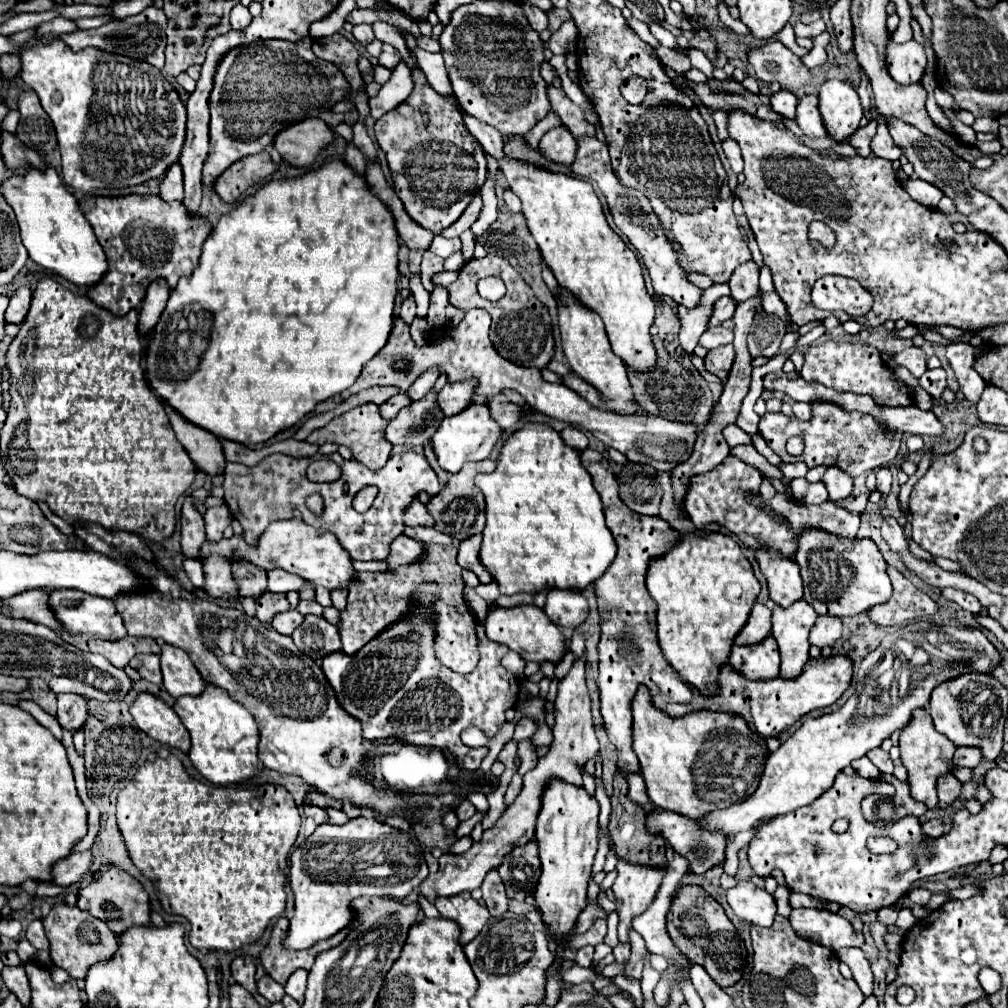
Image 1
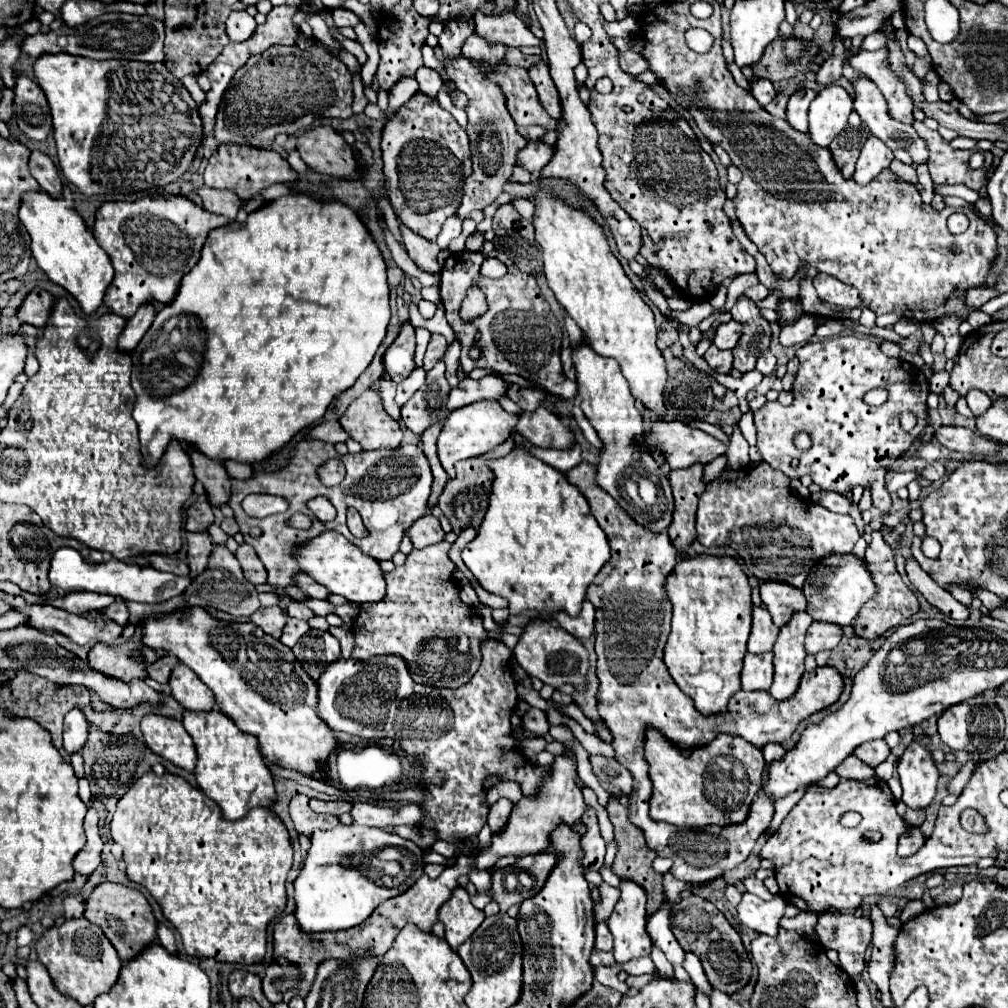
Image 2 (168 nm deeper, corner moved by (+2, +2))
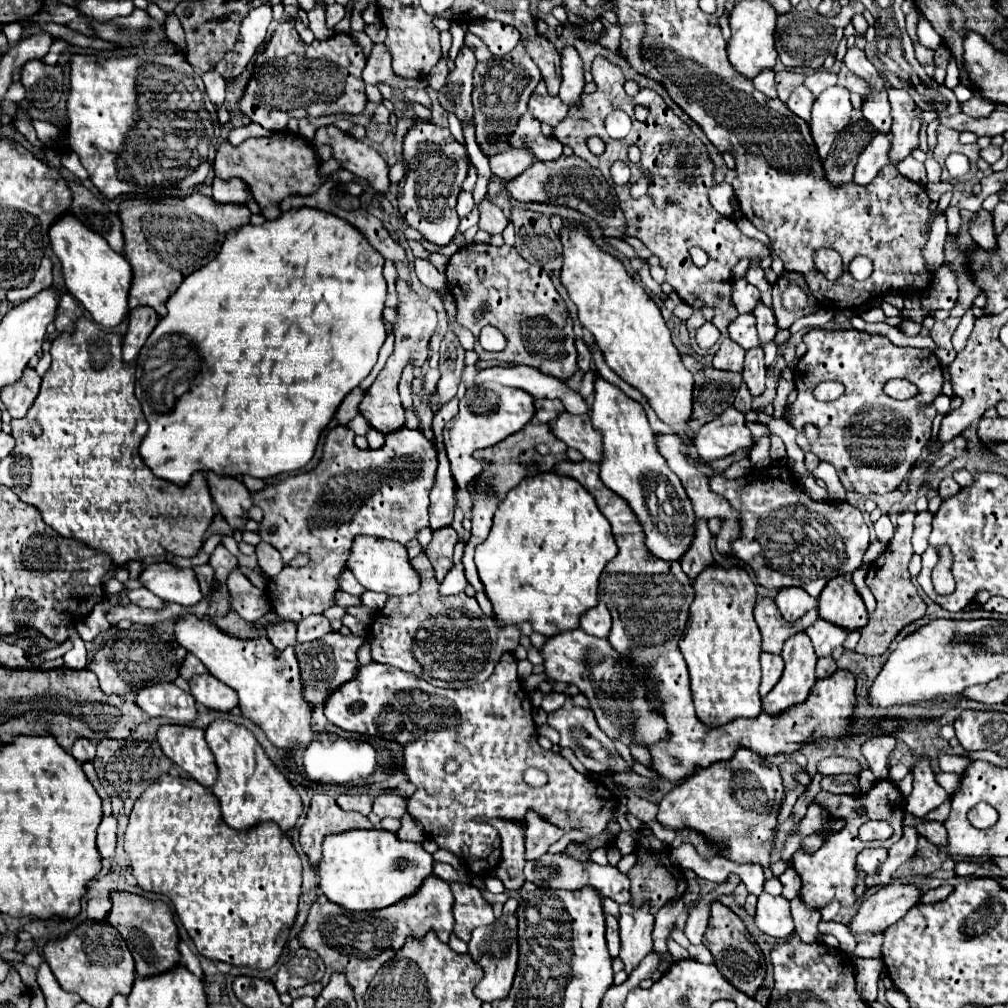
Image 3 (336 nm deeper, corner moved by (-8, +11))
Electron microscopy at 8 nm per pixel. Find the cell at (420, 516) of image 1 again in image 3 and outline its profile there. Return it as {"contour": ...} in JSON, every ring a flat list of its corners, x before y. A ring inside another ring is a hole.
{"contour":[[451,525,435,529,433,531,433,539,427,545,425,553,435,569,435,577,437,581,443,581,445,573,453,567,453,547,457,543,457,533]]}

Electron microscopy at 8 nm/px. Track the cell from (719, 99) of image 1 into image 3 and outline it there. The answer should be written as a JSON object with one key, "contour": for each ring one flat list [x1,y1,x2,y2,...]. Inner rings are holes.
{"contour":[[787,69,776,73,777,79,775,81,777,81,777,91,779,91,779,99,781,101,787,101,787,97,791,95,791,91,807,79,807,75,796,73,795,71,787,71]]}

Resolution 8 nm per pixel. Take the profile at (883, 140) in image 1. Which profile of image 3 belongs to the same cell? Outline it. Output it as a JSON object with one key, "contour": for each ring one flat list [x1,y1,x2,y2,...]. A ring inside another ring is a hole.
{"contour":[[877,133,861,153,855,165,853,181,857,181,859,185,869,185,875,179,875,175,881,171,881,167,889,163,889,151,891,151,891,137]]}

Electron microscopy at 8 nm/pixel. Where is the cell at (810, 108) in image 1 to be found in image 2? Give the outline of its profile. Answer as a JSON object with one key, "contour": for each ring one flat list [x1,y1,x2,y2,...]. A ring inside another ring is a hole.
{"contour":[[799,90,791,94,787,102,787,116,785,120,799,132,807,132,807,110,811,100,815,98,815,90]]}

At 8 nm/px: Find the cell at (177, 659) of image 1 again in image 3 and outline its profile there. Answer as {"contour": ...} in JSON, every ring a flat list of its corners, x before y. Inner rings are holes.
{"contour":[[211,673,191,677,189,687,191,687,191,695,195,697,195,701,209,709,229,711,237,705,237,693,225,683,221,683,219,679,215,679]]}

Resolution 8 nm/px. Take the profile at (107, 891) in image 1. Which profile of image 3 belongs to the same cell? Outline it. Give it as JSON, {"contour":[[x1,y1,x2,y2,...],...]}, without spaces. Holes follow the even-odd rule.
{"contour":[[111,891,111,911,107,915,107,923,121,933,127,947,131,949,137,975,141,977,159,975,181,963,181,955,177,951,179,935,167,903,127,891]]}

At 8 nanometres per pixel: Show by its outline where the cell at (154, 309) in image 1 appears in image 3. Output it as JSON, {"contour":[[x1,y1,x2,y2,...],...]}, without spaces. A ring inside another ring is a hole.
{"contour":[[137,307,129,311,129,329,123,339,123,361,133,361,157,325,159,315,153,307]]}

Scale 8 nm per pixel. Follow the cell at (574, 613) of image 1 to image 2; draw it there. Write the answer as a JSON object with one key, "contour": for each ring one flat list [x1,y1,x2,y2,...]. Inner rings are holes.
{"contour":[[589,600,583,602,583,610,579,612,577,618,571,618,565,612,555,614,557,624,567,630,569,634,573,634,575,638,589,638,593,634,593,622,595,622,595,608]]}

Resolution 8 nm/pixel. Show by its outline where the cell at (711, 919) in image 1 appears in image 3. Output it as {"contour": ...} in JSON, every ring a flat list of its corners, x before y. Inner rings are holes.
{"contour":[[713,901,709,911,711,911,711,915,709,915,707,931,703,935,703,945,713,953,717,969,733,987,737,987,739,991,743,991,747,995,755,995,755,991,761,987,761,983,765,979,765,957,761,957,757,941,749,935,741,917,735,915,723,903]]}

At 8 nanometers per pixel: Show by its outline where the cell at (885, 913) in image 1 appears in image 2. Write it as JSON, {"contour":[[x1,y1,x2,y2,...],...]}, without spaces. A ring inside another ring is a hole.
{"contour":[[909,900,907,906,905,906,905,910,903,910,903,914,901,914,901,922,907,922,909,918,921,914,925,908,927,908,927,906,923,904,923,900]]}

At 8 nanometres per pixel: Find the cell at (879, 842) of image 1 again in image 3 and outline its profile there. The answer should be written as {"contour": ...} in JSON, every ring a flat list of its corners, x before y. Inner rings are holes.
{"contour":[[905,827,903,831,903,837,899,843,895,843,891,849,889,849,889,857,887,861,879,867,879,875,875,879,867,877,865,883,867,887,881,887,881,885,889,885,891,883,891,875,895,869,899,869,909,857,915,855,917,851,917,839,919,839,919,833,915,831,915,827]]}

